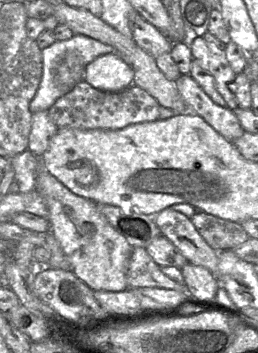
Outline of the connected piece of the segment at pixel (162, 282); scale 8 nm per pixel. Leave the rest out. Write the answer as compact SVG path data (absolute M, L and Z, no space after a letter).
M133 247L127 270L127 289L142 287L164 288L187 292L184 284L180 284L162 271L152 260L145 248Z

